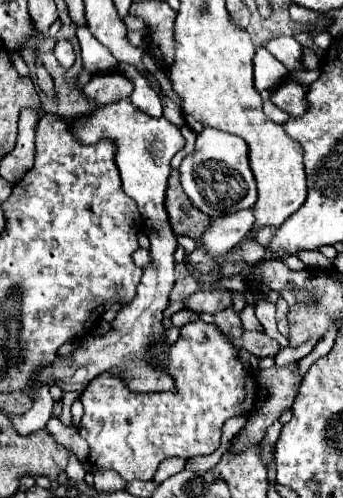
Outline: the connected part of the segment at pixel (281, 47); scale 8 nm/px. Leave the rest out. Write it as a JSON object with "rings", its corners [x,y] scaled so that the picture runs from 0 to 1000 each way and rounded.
{"rings":[[[810,74],[787,86],[770,90],[816,127],[828,127],[828,135],[851,147],[851,143],[892,143],[892,135],[880,131],[880,90],[857,78],[857,74]]]}

